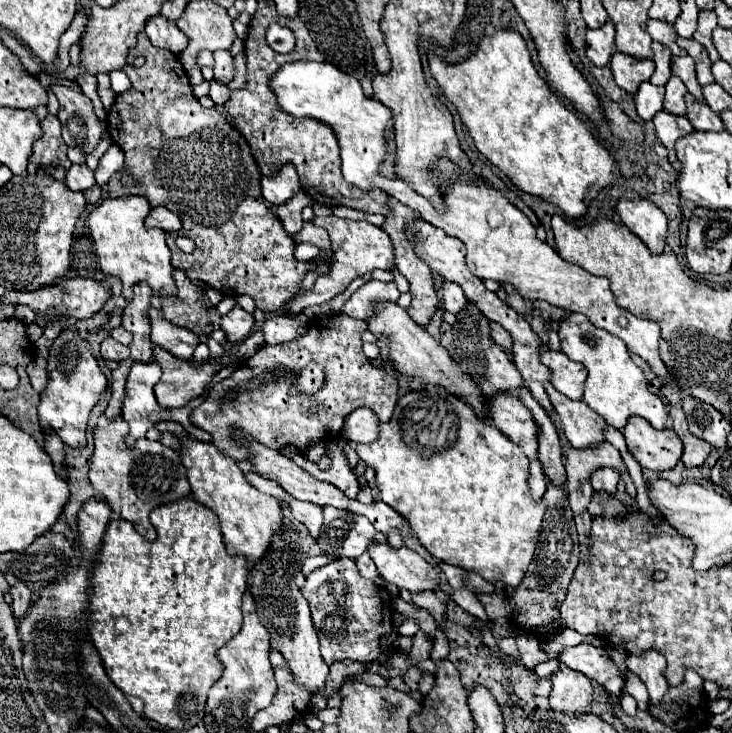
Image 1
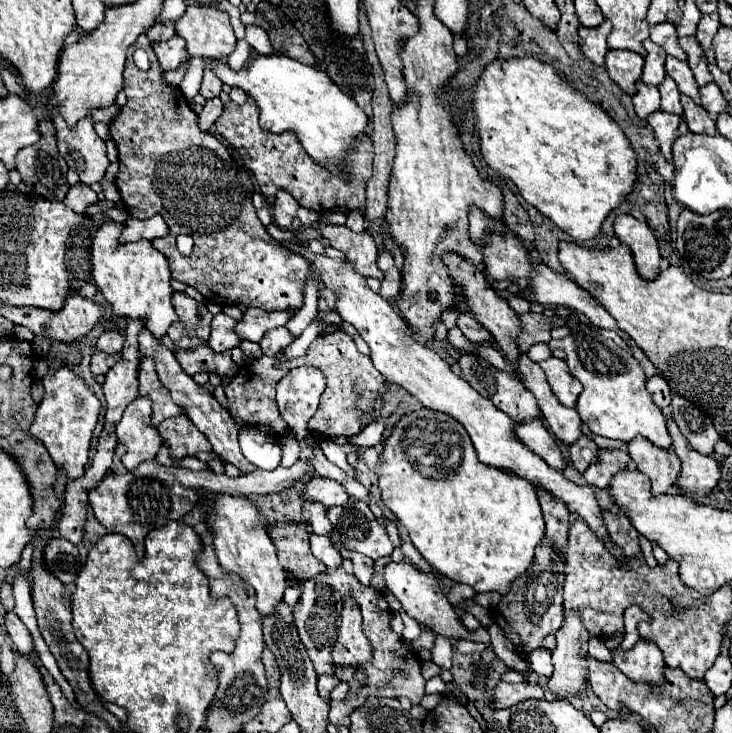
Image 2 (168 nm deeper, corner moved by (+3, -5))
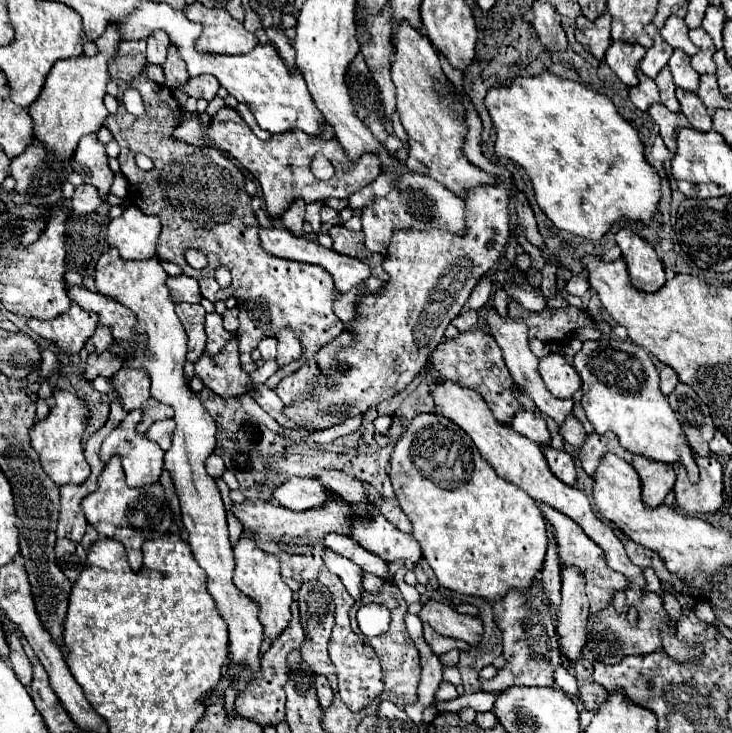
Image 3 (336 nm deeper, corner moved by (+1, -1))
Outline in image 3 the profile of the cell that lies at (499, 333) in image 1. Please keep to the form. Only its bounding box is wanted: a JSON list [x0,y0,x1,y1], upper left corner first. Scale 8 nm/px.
[453,311,477,331]

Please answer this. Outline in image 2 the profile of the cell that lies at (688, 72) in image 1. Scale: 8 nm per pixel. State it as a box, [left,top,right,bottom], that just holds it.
[665,57,701,105]

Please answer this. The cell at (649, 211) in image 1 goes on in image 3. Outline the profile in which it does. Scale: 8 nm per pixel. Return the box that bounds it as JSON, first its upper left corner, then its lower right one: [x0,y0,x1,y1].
[615,227,665,293]

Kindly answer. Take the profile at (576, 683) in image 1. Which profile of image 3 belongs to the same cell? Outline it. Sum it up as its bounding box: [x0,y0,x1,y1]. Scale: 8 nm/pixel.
[559,567,589,663]

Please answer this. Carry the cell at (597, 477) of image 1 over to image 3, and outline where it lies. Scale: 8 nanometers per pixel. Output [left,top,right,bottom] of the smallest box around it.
[577,433,627,475]

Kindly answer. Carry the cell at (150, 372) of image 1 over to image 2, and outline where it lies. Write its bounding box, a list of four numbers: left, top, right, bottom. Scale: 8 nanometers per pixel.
[115,397,161,471]

